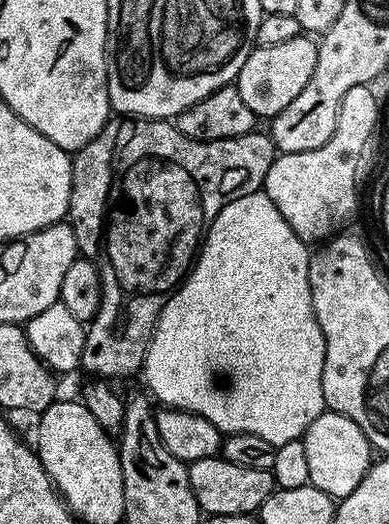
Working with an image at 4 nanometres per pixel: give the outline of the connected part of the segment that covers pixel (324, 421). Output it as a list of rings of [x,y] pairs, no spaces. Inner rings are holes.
[[[324,411],[301,439],[304,442],[304,450],[308,457],[309,484],[314,488],[324,490],[324,494],[335,498],[341,498],[352,494],[356,486],[360,486],[360,478],[370,468],[372,463],[372,445],[369,438],[348,418],[339,412]]]

